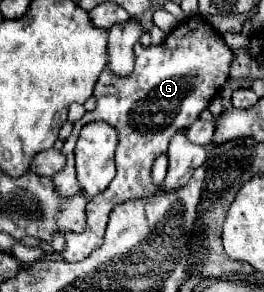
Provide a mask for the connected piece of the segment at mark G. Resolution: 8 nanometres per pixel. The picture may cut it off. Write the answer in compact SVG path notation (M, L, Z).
M191 16L183 20L161 44L149 48L135 44L135 68L129 76L117 76L111 72L109 66L105 66L93 92L93 96L97 98L97 108L93 112L85 112L83 118L73 124L73 132L61 148L67 162L63 170L51 176L51 180L55 184L55 192L61 198L71 198L79 192L73 166L73 150L79 138L79 130L83 128L83 124L93 120L103 120L117 130L119 136L119 144L115 150L117 176L99 196L87 202L85 230L65 234L67 244L61 256L67 262L79 262L87 258L93 250L97 250L103 244L109 212L117 204L127 202L131 198L147 198L155 194L157 186L151 182L153 160L167 152L169 140L177 130L187 128L191 122L199 118L201 110L209 106L211 98L229 78L231 58L233 58L231 48L211 28L211 24L205 18Z

